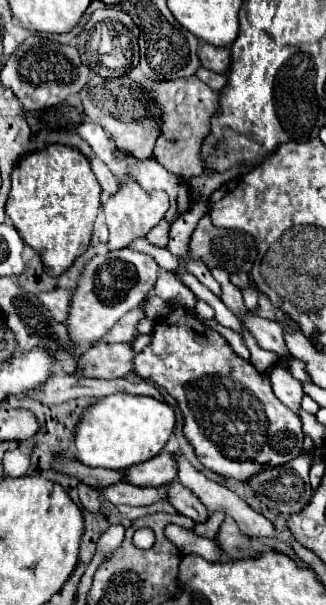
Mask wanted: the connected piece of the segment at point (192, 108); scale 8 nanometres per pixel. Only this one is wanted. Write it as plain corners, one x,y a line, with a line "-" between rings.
197,76
177,82
149,82
147,78
141,82
149,90
149,96
153,96
155,104
161,106
163,114
163,130
161,138
157,140
157,152
153,152
153,158
157,158
157,162
161,162
169,172
185,180
199,176
205,168
201,160
201,144
209,136
211,118
219,110
219,94
209,90
209,86
205,86

